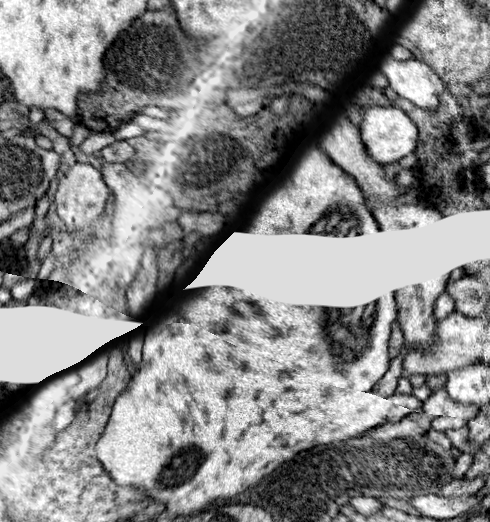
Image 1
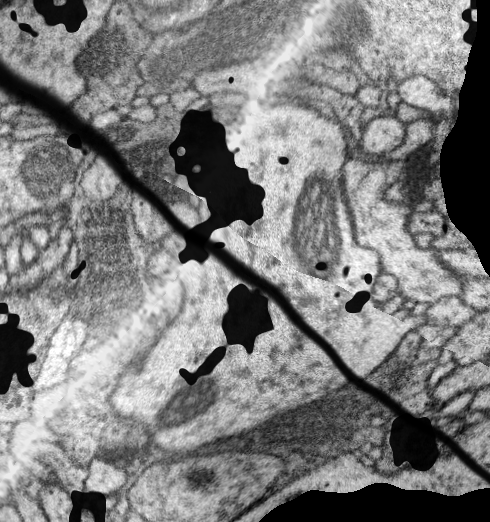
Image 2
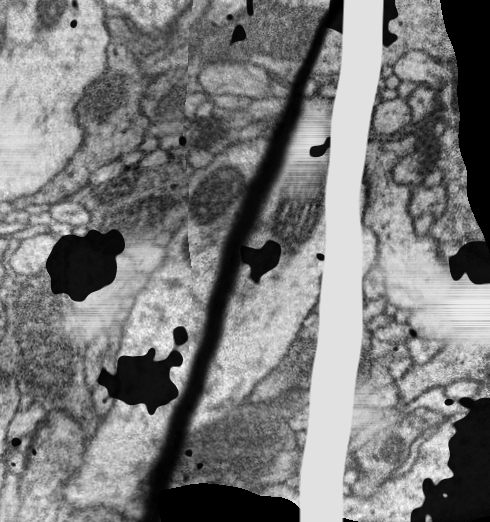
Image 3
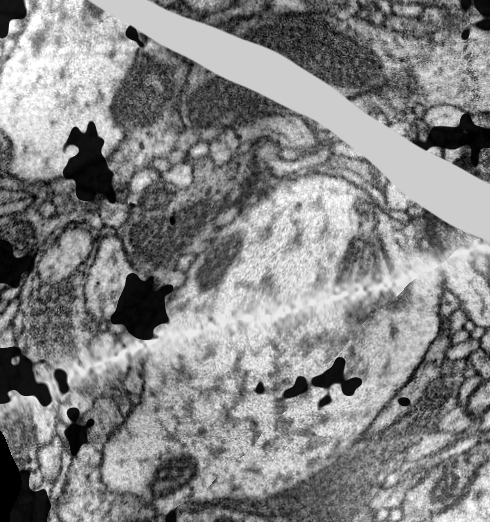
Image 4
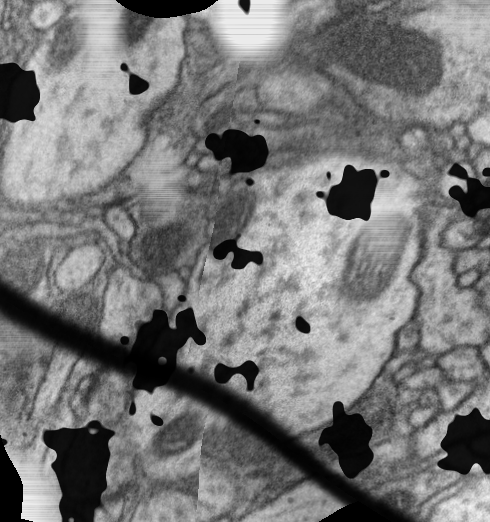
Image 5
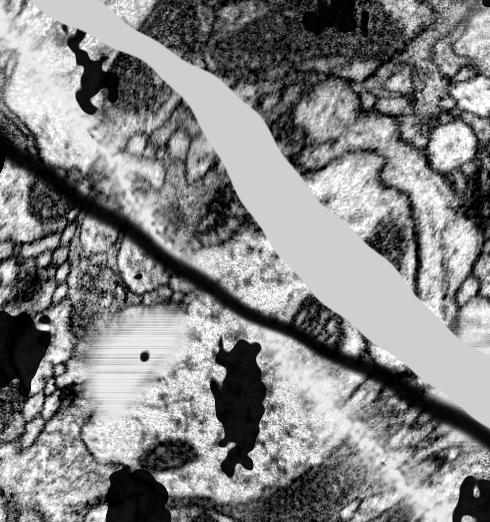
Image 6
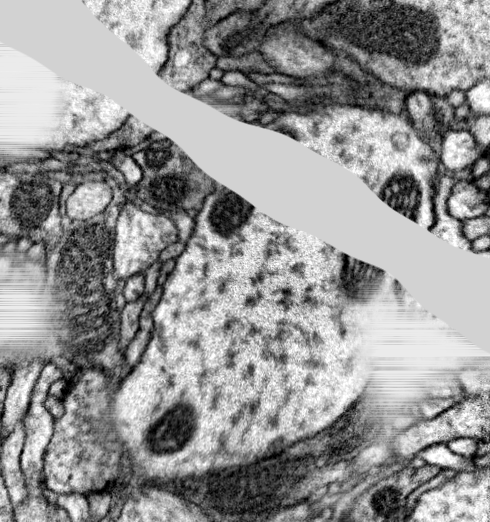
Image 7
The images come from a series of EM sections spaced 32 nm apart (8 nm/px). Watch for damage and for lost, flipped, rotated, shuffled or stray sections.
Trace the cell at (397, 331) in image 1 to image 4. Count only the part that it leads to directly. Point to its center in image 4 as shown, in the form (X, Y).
(451, 304)

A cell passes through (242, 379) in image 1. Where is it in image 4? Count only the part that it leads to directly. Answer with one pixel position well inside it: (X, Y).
(283, 345)

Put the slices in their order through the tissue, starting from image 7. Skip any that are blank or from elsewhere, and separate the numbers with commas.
7, 5, 3, 2, 4, 6, 1

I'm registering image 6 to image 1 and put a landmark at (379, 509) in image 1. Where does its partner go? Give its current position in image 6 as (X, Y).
(358, 507)

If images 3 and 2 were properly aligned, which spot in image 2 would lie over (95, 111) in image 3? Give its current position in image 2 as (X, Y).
(96, 66)

